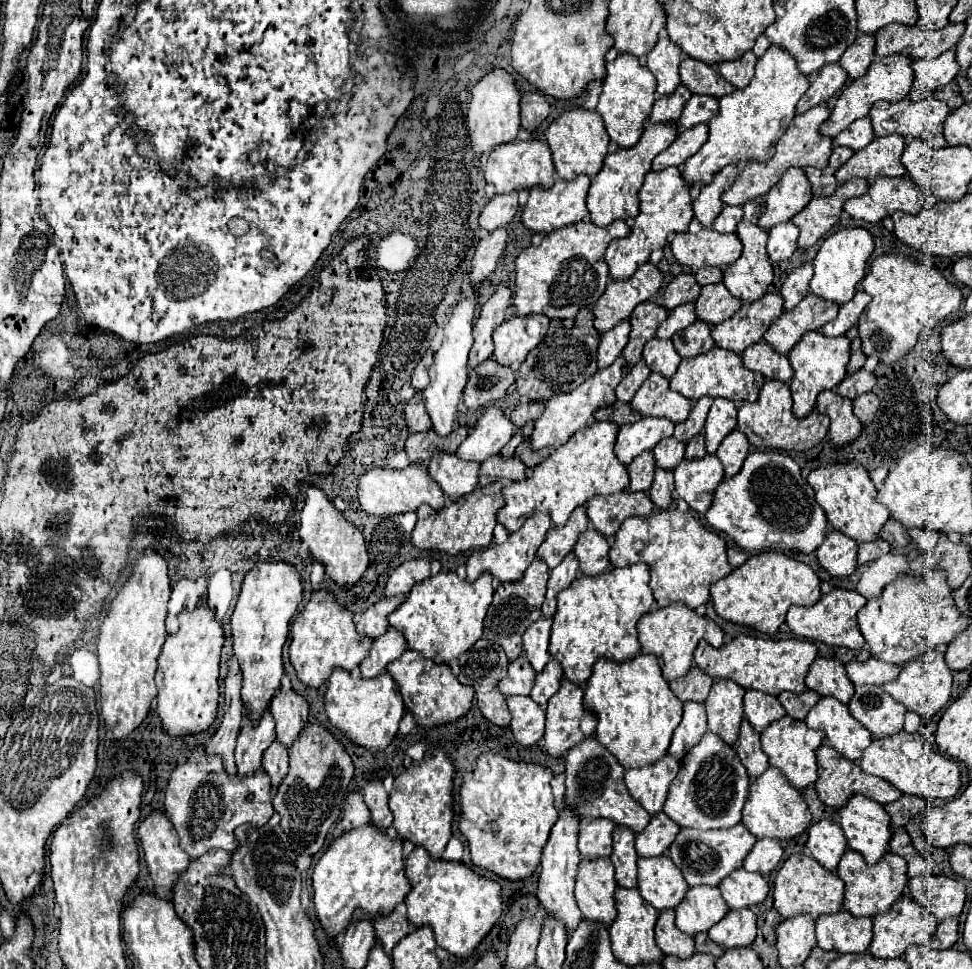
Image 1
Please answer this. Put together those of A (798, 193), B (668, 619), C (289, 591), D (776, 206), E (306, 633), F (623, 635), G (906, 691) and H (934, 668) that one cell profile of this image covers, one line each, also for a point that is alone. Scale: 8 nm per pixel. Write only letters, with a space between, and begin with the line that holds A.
A D
B
C
E
F
G H

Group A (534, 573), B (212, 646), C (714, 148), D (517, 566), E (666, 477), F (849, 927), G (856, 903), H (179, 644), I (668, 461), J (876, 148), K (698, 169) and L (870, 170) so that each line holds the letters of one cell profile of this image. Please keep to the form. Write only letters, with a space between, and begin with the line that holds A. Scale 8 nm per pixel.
A
B H
C K
D
E
F
G
I
J L

